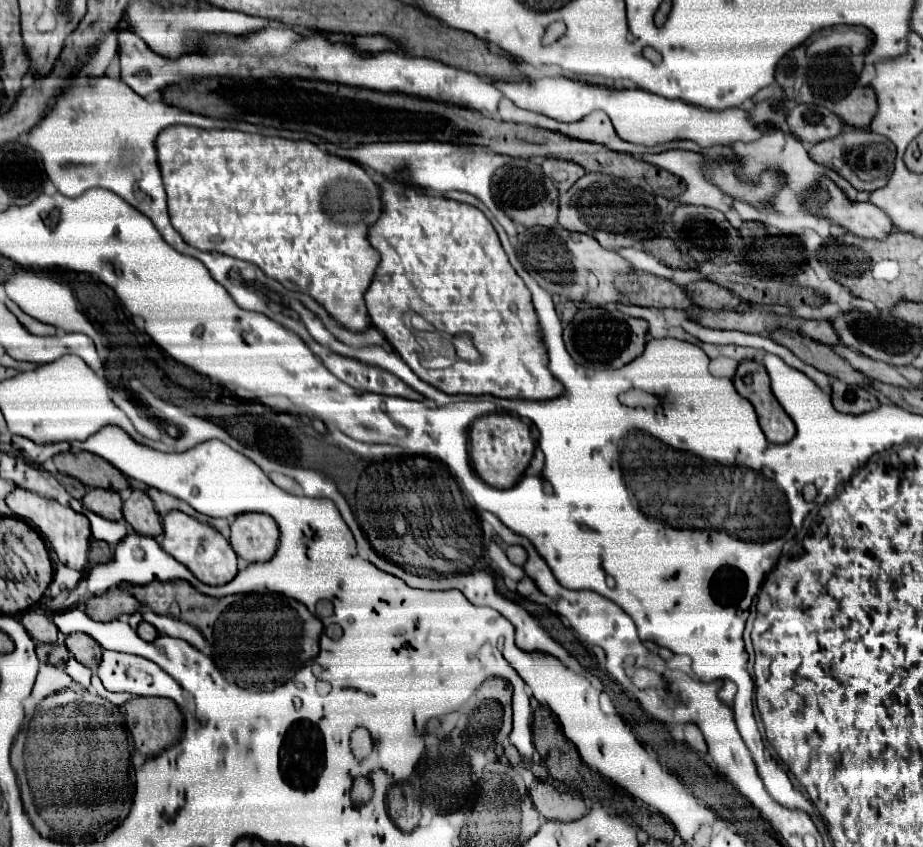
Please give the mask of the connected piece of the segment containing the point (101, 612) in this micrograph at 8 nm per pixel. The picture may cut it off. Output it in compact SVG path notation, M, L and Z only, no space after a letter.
M121 589L93 597L85 605L87 605L85 609L87 615L95 621L113 621L119 615L133 615L133 613L143 611L145 607L129 591L121 591Z

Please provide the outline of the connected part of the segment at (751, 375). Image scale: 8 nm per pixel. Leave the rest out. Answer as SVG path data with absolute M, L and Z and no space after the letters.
M743 361L737 367L733 385L737 393L749 399L755 407L759 425L771 443L787 443L795 437L795 423L771 393L769 375L761 363Z

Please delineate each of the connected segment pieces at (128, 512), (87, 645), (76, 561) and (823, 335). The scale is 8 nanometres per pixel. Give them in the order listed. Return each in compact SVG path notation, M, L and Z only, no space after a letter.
M145 491L131 493L131 497L123 503L123 517L139 535L159 537L163 533L159 515Z
M73 633L73 635L67 637L65 645L67 645L67 649L71 651L71 655L73 655L79 663L83 663L85 667L95 669L95 667L101 663L101 653L103 653L103 649L99 647L99 643L97 643L95 639L91 639L91 637L83 635L83 633Z
M15 489L9 497L7 497L7 505L9 509L21 517L21 519L29 519L29 523L35 525L35 529L39 529L39 533L51 543L57 559L77 571L83 571L85 563L87 563L87 551L89 551L89 537L91 537L91 527L89 527L89 519L81 513L75 513L69 505L61 505L53 499L45 499L39 497L37 493L25 491L25 489Z
M803 321L799 327L799 335L809 337L809 339L823 343L823 345L829 345L829 347L839 341L839 337L835 335L829 321Z

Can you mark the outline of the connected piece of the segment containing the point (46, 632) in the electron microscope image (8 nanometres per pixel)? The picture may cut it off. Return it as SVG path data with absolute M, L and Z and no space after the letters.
M25 611L21 615L21 623L27 629L27 633L41 643L55 643L57 641L57 633L59 629L55 627L55 623L51 623L51 619L41 613L41 611Z

